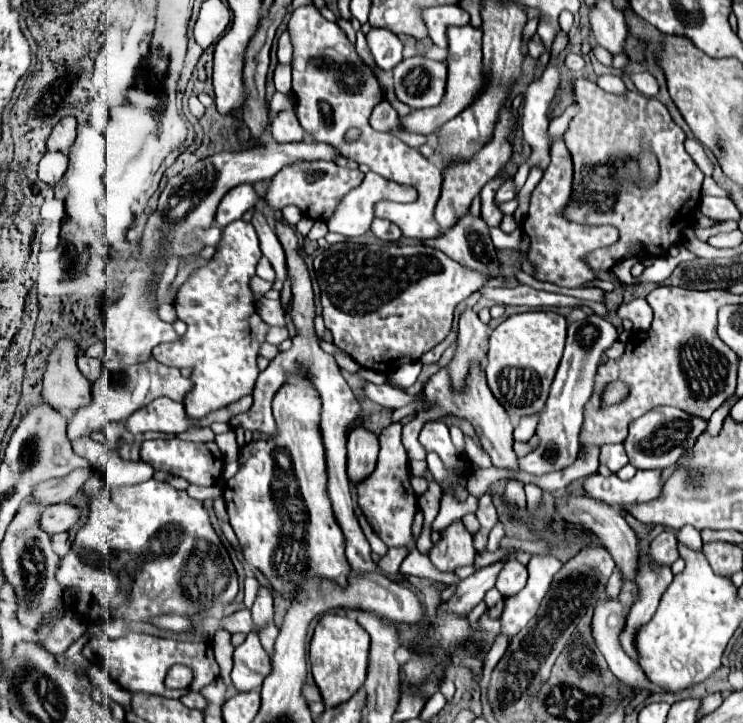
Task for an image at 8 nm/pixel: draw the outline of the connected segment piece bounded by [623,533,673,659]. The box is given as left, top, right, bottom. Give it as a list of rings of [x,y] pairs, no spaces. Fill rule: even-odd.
[[[653,533],[639,539],[639,567],[635,573],[635,585],[637,585],[637,601],[633,603],[629,615],[627,615],[627,627],[623,631],[623,649],[635,659],[635,647],[631,647],[631,631],[639,627],[639,623],[647,623],[651,615],[655,613],[655,607],[659,605],[661,595],[667,591],[667,587],[673,581],[671,567],[653,565],[649,561],[649,547],[653,541]]]

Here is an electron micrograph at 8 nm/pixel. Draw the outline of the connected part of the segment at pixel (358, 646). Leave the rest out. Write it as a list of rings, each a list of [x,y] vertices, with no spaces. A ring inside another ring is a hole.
[[[325,613],[315,627],[309,647],[309,659],[311,673],[317,687],[321,689],[323,701],[335,707],[339,703],[349,701],[365,683],[369,661],[369,635],[355,619],[337,613]]]

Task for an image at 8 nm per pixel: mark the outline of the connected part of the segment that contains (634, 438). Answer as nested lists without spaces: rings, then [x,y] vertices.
[[[655,407],[639,419],[629,423],[629,435],[623,441],[629,463],[637,469],[665,469],[673,465],[685,449],[691,449],[697,437],[705,431],[707,423],[699,417],[691,417],[675,407]]]

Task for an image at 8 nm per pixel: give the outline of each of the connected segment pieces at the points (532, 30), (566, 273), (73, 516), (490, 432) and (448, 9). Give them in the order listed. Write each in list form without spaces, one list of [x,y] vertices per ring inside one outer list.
[[[536,19],[530,20],[526,23],[523,29],[523,54],[525,57],[528,56],[528,41],[536,33],[538,27],[538,21]]]
[[[557,137],[551,143],[550,163],[543,173],[543,179],[531,193],[529,213],[521,229],[531,241],[529,261],[535,269],[533,277],[537,281],[547,281],[567,289],[585,289],[589,287],[589,283],[597,279],[593,269],[587,267],[585,255],[589,255],[599,247],[613,245],[615,239],[619,237],[619,231],[615,231],[615,227],[591,227],[569,221],[563,215],[563,209],[569,205],[571,195],[573,195],[573,159],[563,137]]]
[[[55,503],[45,507],[45,511],[41,513],[41,527],[49,533],[61,533],[61,531],[69,531],[81,517],[81,509],[73,503]]]
[[[445,367],[439,369],[439,373],[433,375],[427,381],[427,385],[425,385],[423,391],[425,391],[427,399],[433,403],[433,407],[427,411],[423,411],[423,413],[419,413],[411,423],[407,423],[403,427],[403,445],[405,445],[405,451],[407,451],[409,459],[419,459],[419,461],[426,459],[427,452],[425,449],[421,449],[421,445],[417,441],[417,435],[419,435],[423,423],[425,421],[440,419],[447,414],[452,414],[456,417],[467,419],[473,425],[473,429],[475,429],[475,433],[479,437],[481,447],[489,453],[489,457],[491,457],[491,461],[493,461],[493,465],[497,469],[507,469],[511,473],[519,473],[521,471],[517,455],[513,451],[513,423],[511,423],[511,417],[503,409],[503,405],[491,395],[491,391],[487,387],[487,381],[483,377],[483,371],[475,371],[475,375],[471,375],[471,391],[467,391],[467,395],[451,395],[449,375],[447,375]]]
[[[441,5],[423,9],[423,21],[427,23],[429,37],[437,47],[447,49],[447,29],[449,27],[463,27],[469,25],[469,13],[459,5]]]

